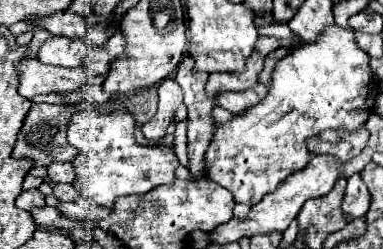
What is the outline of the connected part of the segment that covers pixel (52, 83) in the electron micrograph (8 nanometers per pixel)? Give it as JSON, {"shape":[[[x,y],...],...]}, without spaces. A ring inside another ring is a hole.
{"shape":[[[23,58],[17,62],[19,88],[17,92],[31,100],[37,94],[49,92],[73,92],[87,82],[87,72],[83,66],[77,68],[55,68],[39,62],[37,58]]]}

